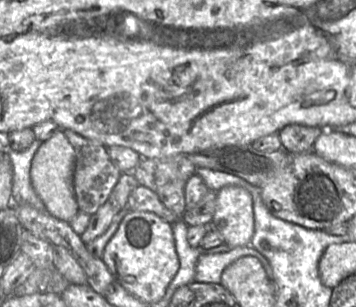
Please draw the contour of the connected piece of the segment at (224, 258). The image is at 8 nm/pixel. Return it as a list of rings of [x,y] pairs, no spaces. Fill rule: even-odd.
[[[250,244],[245,246],[239,246],[232,248],[232,250],[226,252],[226,253],[218,253],[218,254],[207,254],[207,253],[201,253],[201,255],[198,258],[197,264],[196,264],[196,273],[195,273],[195,281],[202,282],[202,283],[215,283],[220,284],[221,283],[221,275],[224,269],[229,266],[231,263],[233,263],[235,260],[237,260],[240,257],[243,256],[253,256],[256,257],[263,265],[266,274],[267,270],[265,268],[265,265],[269,265],[268,260],[259,253],[255,248],[253,248]]]

